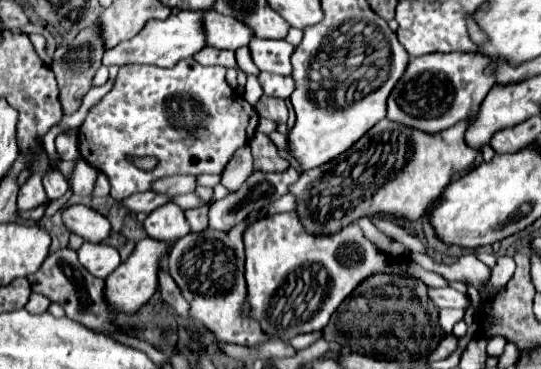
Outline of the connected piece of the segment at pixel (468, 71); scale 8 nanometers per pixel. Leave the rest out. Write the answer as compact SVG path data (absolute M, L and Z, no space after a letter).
M449 52L413 58L405 76L389 96L387 118L411 128L421 128L423 132L441 132L459 120L471 118L495 86L493 74L485 74L487 68L489 56L485 56L485 52Z

